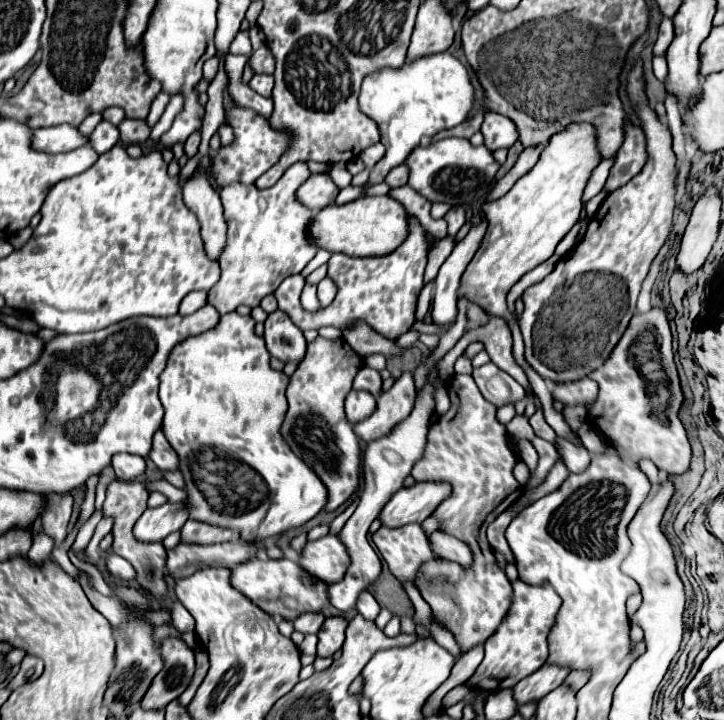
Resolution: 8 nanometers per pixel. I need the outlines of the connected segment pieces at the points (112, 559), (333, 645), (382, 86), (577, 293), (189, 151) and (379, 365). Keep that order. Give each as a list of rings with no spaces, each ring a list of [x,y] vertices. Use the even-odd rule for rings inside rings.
[[[108,553],[106,555],[106,569],[112,577],[116,579],[122,579],[122,581],[130,581],[134,577],[134,569],[130,563],[126,563],[122,557],[114,555],[114,553]]]
[[[328,617],[318,631],[318,657],[332,657],[344,645],[344,631],[348,621],[344,617]]]
[[[450,53],[430,55],[430,57],[416,59],[416,61],[406,61],[406,65],[398,71],[396,69],[382,69],[378,73],[368,75],[362,83],[362,89],[360,89],[360,109],[378,123],[380,135],[382,135],[382,145],[386,147],[386,155],[372,167],[372,173],[370,173],[370,179],[366,185],[384,183],[386,175],[394,167],[402,165],[404,159],[408,159],[408,155],[412,153],[412,149],[416,149],[420,143],[424,143],[426,137],[434,137],[438,131],[452,129],[452,127],[460,125],[462,121],[466,121],[474,113],[476,101],[478,101],[476,87],[472,83],[468,67],[464,67]]]
[[[638,65],[628,75],[628,93],[636,105],[638,117],[644,123],[648,139],[646,167],[632,181],[604,199],[592,217],[584,239],[558,261],[556,269],[548,277],[524,291],[524,313],[520,317],[520,329],[526,345],[524,357],[544,381],[578,381],[606,363],[636,313],[636,299],[642,281],[646,279],[650,263],[658,255],[672,227],[672,213],[676,205],[676,155],[672,151],[668,125],[660,123],[654,109],[646,103],[642,69]],[[620,239],[624,239],[624,249],[618,247],[618,243],[610,243]]]
[[[198,129],[198,131],[194,131],[194,133],[188,137],[188,141],[186,141],[186,145],[184,145],[184,153],[186,153],[188,157],[196,155],[196,151],[198,151],[198,147],[200,147],[200,139],[202,139],[200,129]]]
[[[372,354],[364,357],[365,366],[376,369],[377,371],[382,371],[386,368],[386,358],[380,354]]]

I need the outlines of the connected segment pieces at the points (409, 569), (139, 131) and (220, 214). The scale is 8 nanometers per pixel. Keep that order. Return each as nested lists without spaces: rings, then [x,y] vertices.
[[[418,523],[404,525],[400,529],[380,527],[376,535],[372,535],[372,543],[380,551],[382,559],[388,565],[388,571],[404,585],[416,585],[416,575],[420,567],[432,559],[436,553],[432,551],[430,539]]]
[[[124,119],[120,125],[120,141],[124,145],[130,145],[130,143],[144,143],[148,137],[150,137],[150,127],[144,119]]]
[[[208,155],[200,161],[200,171],[184,185],[184,203],[198,215],[202,225],[202,239],[208,251],[208,259],[218,261],[220,251],[224,251],[228,223],[224,219],[224,207],[220,203],[220,195],[210,187],[206,179],[208,169]]]

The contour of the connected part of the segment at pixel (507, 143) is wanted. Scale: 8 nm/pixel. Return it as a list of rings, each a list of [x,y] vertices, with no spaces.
[[[486,113],[480,131],[484,135],[484,145],[490,151],[496,151],[502,147],[512,147],[518,139],[516,125],[500,113]]]

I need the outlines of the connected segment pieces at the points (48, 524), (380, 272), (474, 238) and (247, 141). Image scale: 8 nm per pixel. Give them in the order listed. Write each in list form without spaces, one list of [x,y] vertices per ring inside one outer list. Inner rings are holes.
[[[50,493],[48,495],[48,507],[46,513],[42,515],[44,523],[44,533],[54,539],[54,549],[60,547],[68,535],[68,521],[72,513],[72,495],[70,493]]]
[[[410,217],[410,235],[406,241],[392,253],[384,257],[348,257],[334,253],[328,261],[328,273],[330,279],[336,283],[338,293],[336,299],[328,305],[328,309],[320,309],[316,313],[308,313],[302,309],[300,295],[305,285],[305,278],[300,274],[286,277],[280,287],[274,291],[278,299],[278,309],[286,311],[292,321],[304,331],[304,329],[320,329],[324,325],[332,327],[346,327],[354,323],[356,319],[364,319],[372,329],[382,333],[388,339],[398,339],[402,333],[406,333],[414,323],[414,309],[416,299],[424,287],[422,275],[426,267],[426,255],[428,245],[424,237],[424,229],[420,223]]]
[[[482,221],[478,227],[472,227],[468,235],[456,243],[450,257],[440,267],[440,273],[434,281],[434,299],[432,299],[432,321],[442,327],[452,327],[458,317],[458,289],[460,279],[476,255],[480,241],[486,233],[486,221]]]
[[[224,91],[224,109],[230,121],[230,127],[234,127],[236,131],[236,141],[230,147],[220,147],[218,157],[214,161],[214,175],[216,181],[220,183],[220,187],[232,183],[232,181],[244,181],[244,183],[254,183],[264,171],[268,171],[278,159],[280,155],[286,151],[288,145],[288,137],[286,133],[274,131],[268,123],[268,119],[264,119],[262,115],[254,113],[254,111],[246,111],[242,107],[238,107],[230,95]]]

